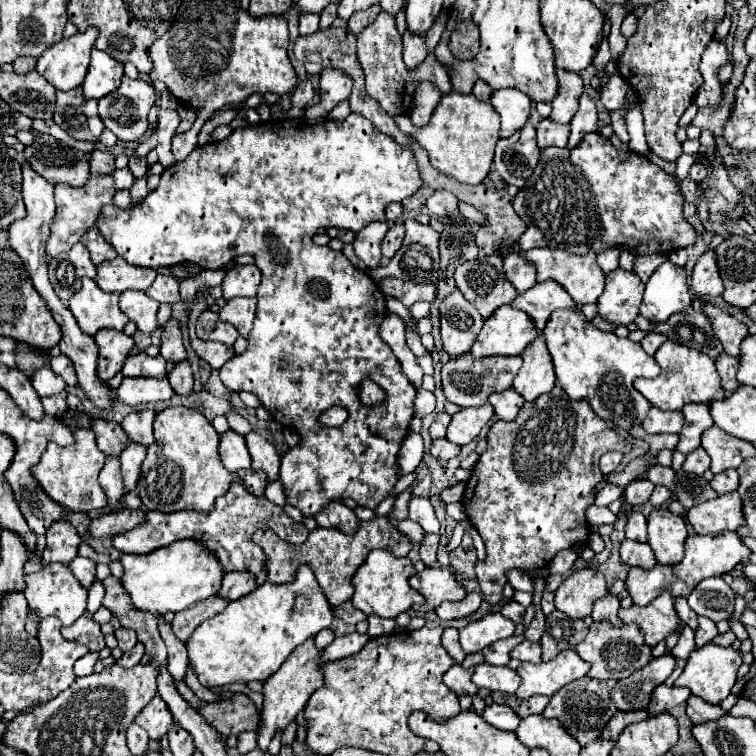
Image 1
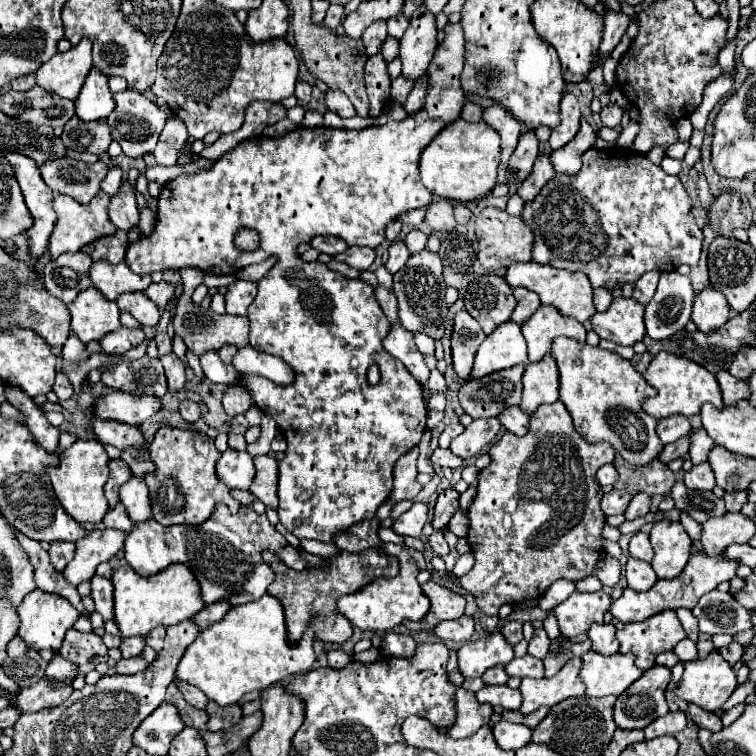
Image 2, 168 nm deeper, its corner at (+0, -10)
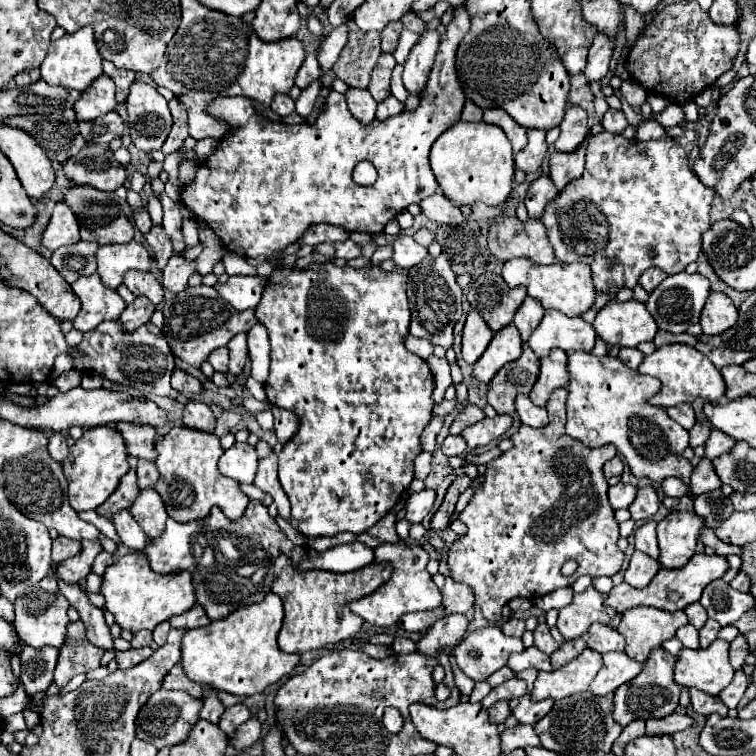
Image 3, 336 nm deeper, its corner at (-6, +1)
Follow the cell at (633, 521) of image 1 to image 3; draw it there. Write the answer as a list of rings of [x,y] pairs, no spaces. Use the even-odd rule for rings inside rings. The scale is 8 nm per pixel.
[[[646,520],[642,526],[636,528],[636,550],[646,552],[652,558],[658,558],[658,540],[656,540],[656,522]]]

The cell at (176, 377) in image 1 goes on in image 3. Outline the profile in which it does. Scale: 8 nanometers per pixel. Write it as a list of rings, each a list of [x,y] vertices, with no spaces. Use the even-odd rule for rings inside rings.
[[[188,400],[186,402],[186,414],[184,414],[184,426],[196,428],[196,430],[204,430],[204,432],[212,432],[216,424],[216,418],[212,414],[212,410],[208,408],[208,404],[200,402],[200,400]]]

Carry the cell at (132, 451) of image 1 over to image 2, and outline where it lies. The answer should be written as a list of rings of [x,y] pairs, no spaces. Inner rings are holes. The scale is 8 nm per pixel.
[[[130,479],[120,487],[120,501],[126,507],[132,523],[144,523],[152,519],[152,507],[148,499],[148,487],[144,479]]]

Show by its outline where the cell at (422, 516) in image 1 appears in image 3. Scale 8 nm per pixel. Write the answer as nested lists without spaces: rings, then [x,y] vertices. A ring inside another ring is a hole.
[[[422,490],[418,494],[410,494],[410,500],[406,504],[406,520],[410,524],[420,524],[424,520],[424,516],[432,510],[436,492],[434,490]]]

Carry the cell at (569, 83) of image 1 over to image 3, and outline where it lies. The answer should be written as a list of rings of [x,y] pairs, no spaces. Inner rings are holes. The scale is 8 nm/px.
[[[570,104],[566,110],[566,116],[560,124],[560,138],[556,140],[556,150],[558,152],[572,152],[578,148],[578,144],[584,140],[588,134],[588,116],[586,110],[580,104]]]

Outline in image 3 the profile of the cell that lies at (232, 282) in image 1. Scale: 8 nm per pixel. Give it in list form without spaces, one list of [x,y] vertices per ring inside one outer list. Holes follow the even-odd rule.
[[[230,276],[226,284],[216,284],[214,288],[236,310],[248,310],[258,306],[264,286],[266,280],[260,276]]]

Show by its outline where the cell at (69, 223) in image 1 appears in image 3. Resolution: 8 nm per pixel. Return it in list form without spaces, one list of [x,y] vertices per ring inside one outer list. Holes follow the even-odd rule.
[[[58,202],[54,206],[50,224],[42,236],[42,244],[50,250],[58,250],[60,246],[74,244],[80,240],[80,224],[78,216],[66,202]]]

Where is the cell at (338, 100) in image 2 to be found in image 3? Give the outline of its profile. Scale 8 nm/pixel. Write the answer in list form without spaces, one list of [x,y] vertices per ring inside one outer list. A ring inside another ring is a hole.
[[[348,88],[348,92],[344,94],[348,108],[352,112],[354,118],[358,118],[360,122],[370,122],[374,120],[374,112],[376,112],[376,102],[370,96],[370,92],[360,90],[360,88]]]

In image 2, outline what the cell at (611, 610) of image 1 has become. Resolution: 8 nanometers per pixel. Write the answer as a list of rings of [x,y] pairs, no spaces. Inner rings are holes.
[[[594,623],[588,631],[588,639],[592,641],[592,651],[600,655],[614,655],[618,651],[618,639],[616,639],[614,625]]]

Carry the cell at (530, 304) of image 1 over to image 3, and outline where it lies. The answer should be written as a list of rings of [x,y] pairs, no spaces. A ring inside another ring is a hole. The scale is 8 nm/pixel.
[[[546,310],[542,322],[528,338],[528,346],[538,358],[544,358],[550,348],[562,348],[566,352],[594,348],[596,330],[582,318],[568,318],[558,310]]]

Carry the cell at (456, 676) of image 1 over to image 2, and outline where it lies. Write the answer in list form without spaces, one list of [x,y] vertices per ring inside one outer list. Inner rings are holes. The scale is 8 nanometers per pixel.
[[[456,689],[456,723],[448,729],[448,735],[460,739],[474,735],[476,729],[486,725],[492,717],[492,705],[480,705],[474,693],[466,689]]]

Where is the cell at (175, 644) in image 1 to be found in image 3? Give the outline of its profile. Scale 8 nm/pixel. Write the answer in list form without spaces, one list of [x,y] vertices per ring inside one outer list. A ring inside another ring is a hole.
[[[210,688],[208,696],[204,696],[204,704],[202,704],[202,712],[200,712],[200,716],[206,718],[206,720],[210,720],[212,724],[218,724],[222,712],[224,712],[224,704],[218,700],[216,690]]]

